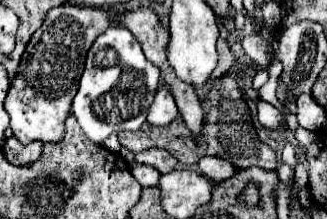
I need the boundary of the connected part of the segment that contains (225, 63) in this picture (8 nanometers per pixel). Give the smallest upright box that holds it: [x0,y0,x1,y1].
[208,37,240,83]

